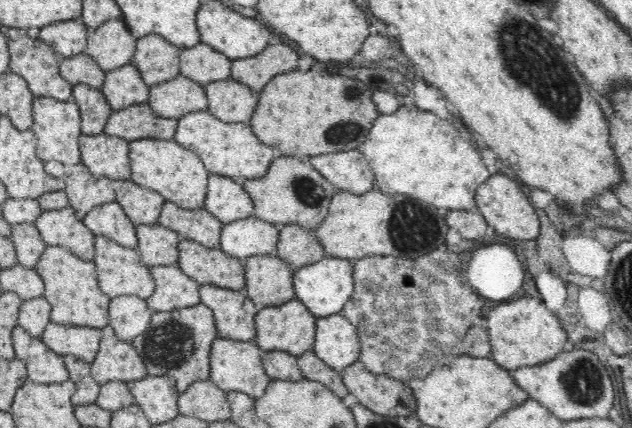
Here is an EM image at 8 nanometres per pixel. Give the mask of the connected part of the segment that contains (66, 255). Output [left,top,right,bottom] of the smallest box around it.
[34,246,110,329]

